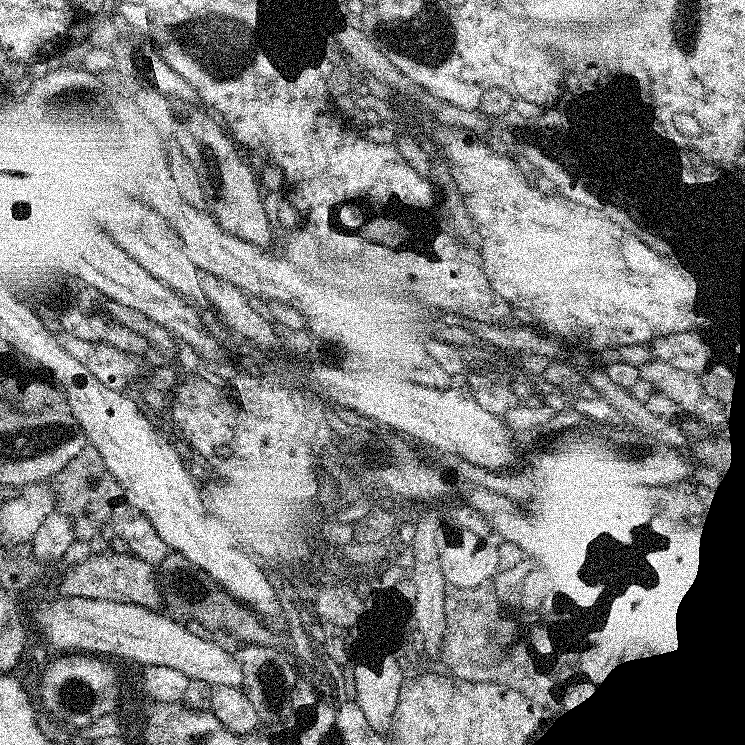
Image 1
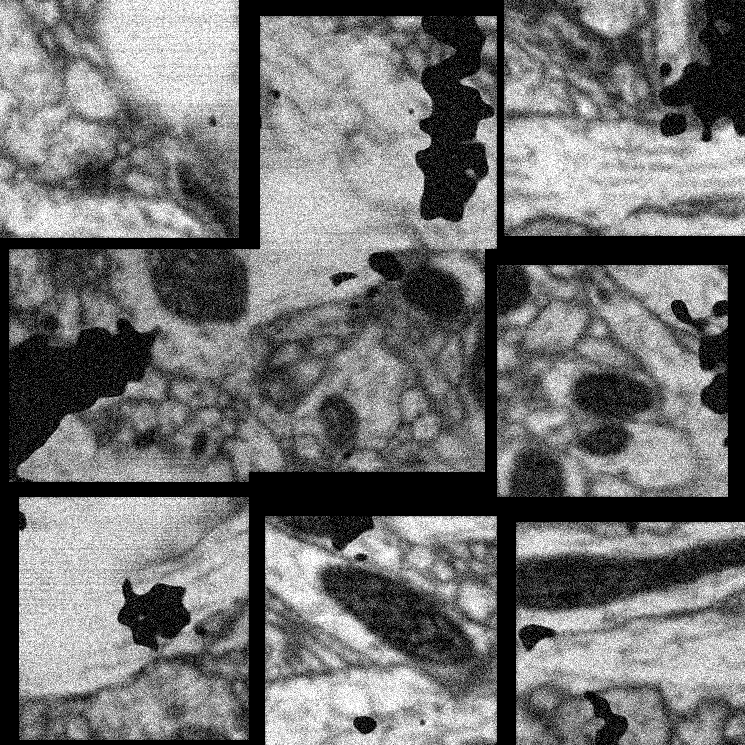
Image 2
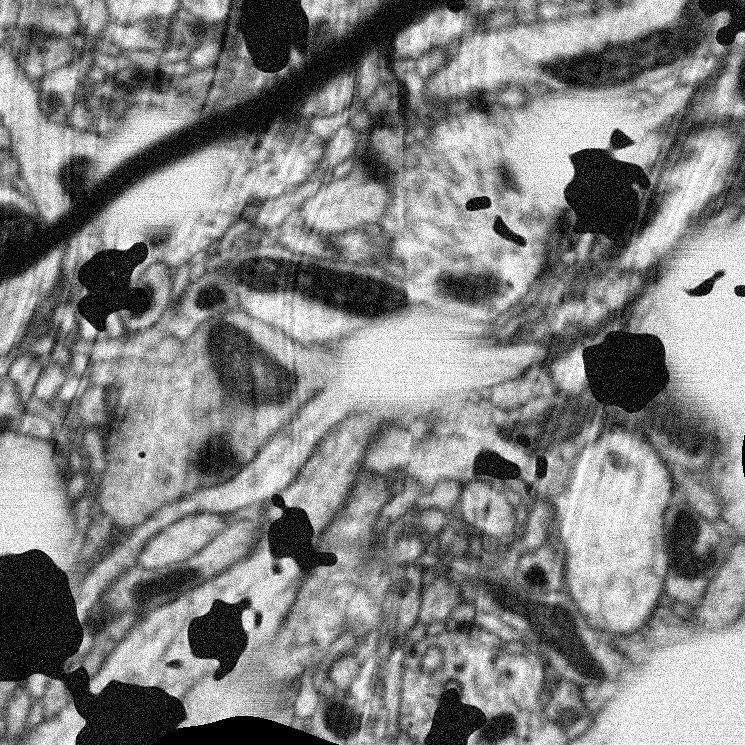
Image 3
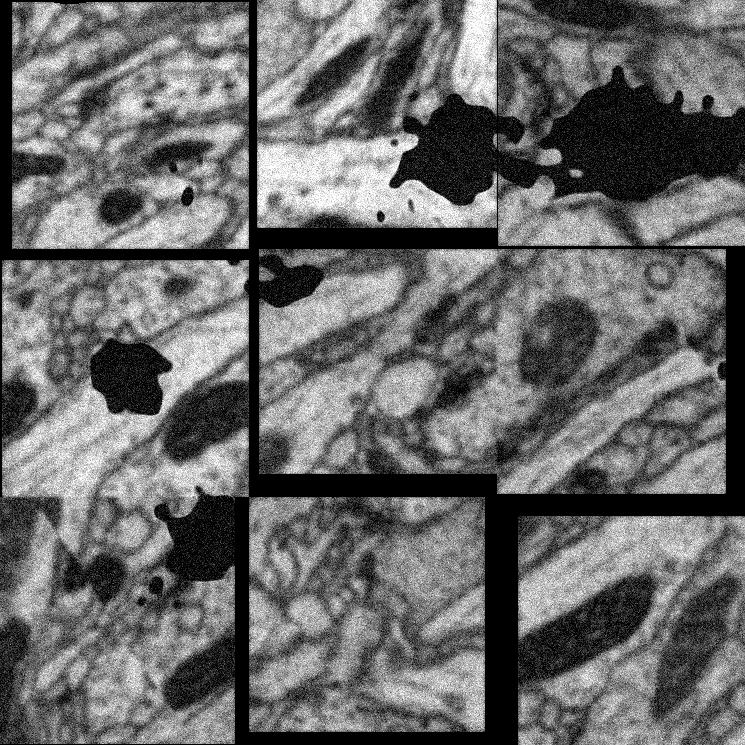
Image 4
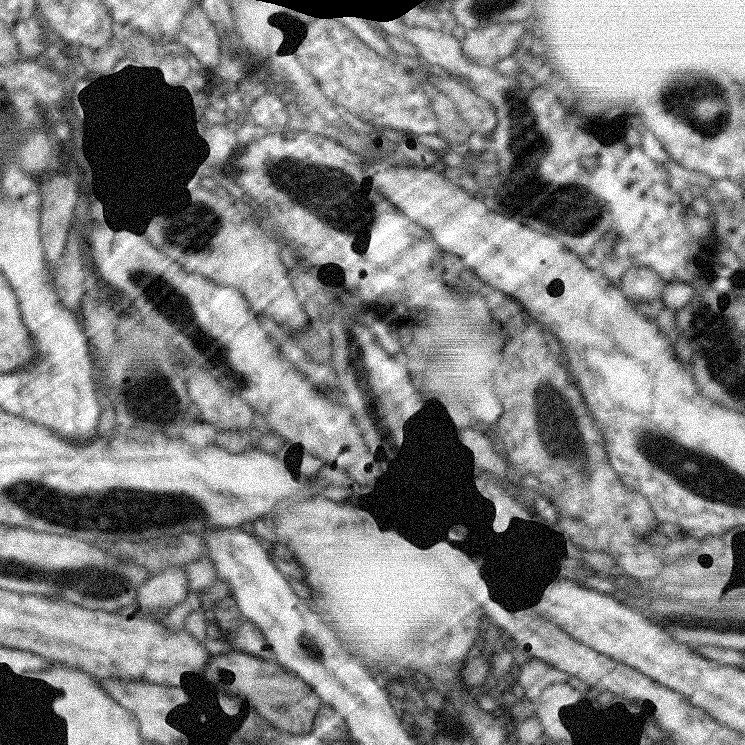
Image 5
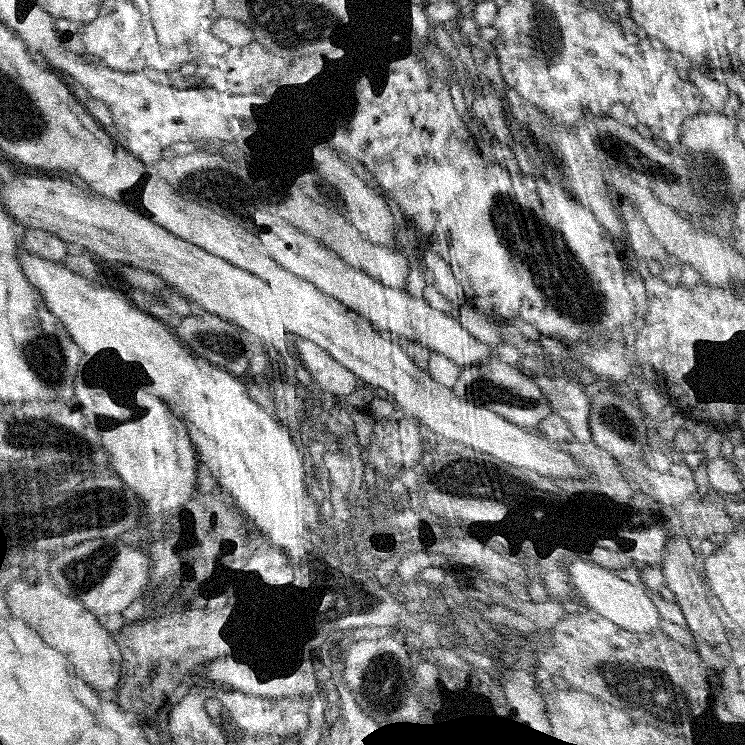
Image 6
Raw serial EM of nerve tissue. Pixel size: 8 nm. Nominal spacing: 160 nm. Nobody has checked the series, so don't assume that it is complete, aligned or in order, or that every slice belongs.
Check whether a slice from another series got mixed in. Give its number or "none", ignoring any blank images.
none

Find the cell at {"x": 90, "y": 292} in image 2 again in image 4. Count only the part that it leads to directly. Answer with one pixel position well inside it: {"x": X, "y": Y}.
{"x": 683, "y": 409}

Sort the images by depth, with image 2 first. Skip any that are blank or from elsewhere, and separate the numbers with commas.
2, 4, 5, 1, 6, 3

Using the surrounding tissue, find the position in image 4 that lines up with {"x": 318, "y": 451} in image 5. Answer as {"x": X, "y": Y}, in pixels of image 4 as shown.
{"x": 425, "y": 668}

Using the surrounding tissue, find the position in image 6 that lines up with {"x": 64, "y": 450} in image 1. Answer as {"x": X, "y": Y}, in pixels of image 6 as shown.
{"x": 198, "y": 498}

